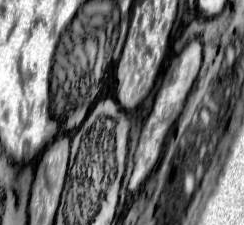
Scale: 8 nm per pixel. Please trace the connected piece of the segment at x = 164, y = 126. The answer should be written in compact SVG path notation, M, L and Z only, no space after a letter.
M191 40L181 54L177 54L169 68L165 70L165 76L163 76L163 82L161 82L161 88L155 96L155 104L153 104L153 110L141 130L141 138L139 138L139 146L137 146L137 152L135 152L135 168L133 168L133 174L131 174L131 180L129 180L129 192L131 194L137 194L141 190L141 186L145 184L145 180L149 178L149 174L153 172L153 168L157 166L159 158L161 158L161 152L163 152L163 144L165 144L165 138L171 130L171 126L175 124L175 120L179 118L181 110L183 110L183 104L187 100L187 94L199 74L199 68L201 68L201 42L199 40Z

